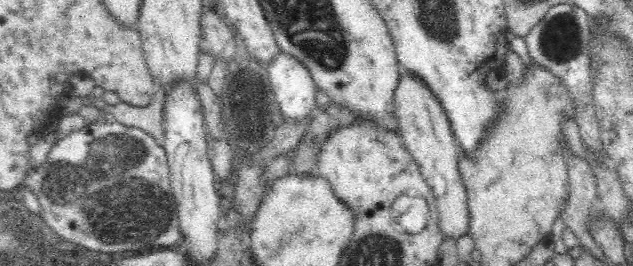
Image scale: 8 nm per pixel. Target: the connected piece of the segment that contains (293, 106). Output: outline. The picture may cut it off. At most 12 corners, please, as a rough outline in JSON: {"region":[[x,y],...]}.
{"region":[[280,51],[265,70],[285,121],[318,111],[302,62]]}

